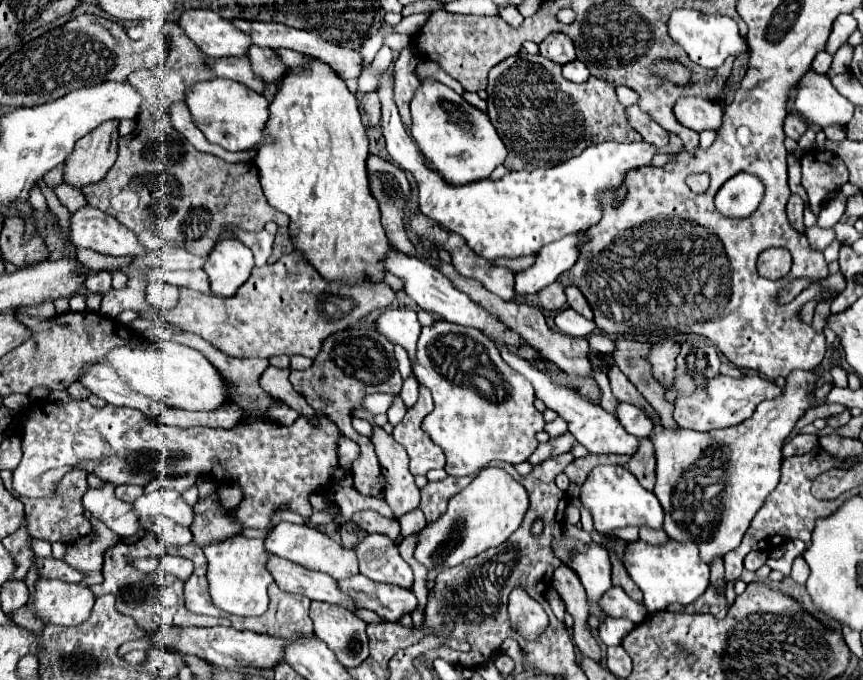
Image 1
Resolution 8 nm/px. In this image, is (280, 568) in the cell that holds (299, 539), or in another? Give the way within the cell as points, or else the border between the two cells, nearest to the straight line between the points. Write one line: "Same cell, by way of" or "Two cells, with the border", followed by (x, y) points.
Two cells, with the border (270, 554), (288, 559), (293, 563), (298, 563), (307, 569), (327, 573), (327, 575), (331, 575), (338, 582)

